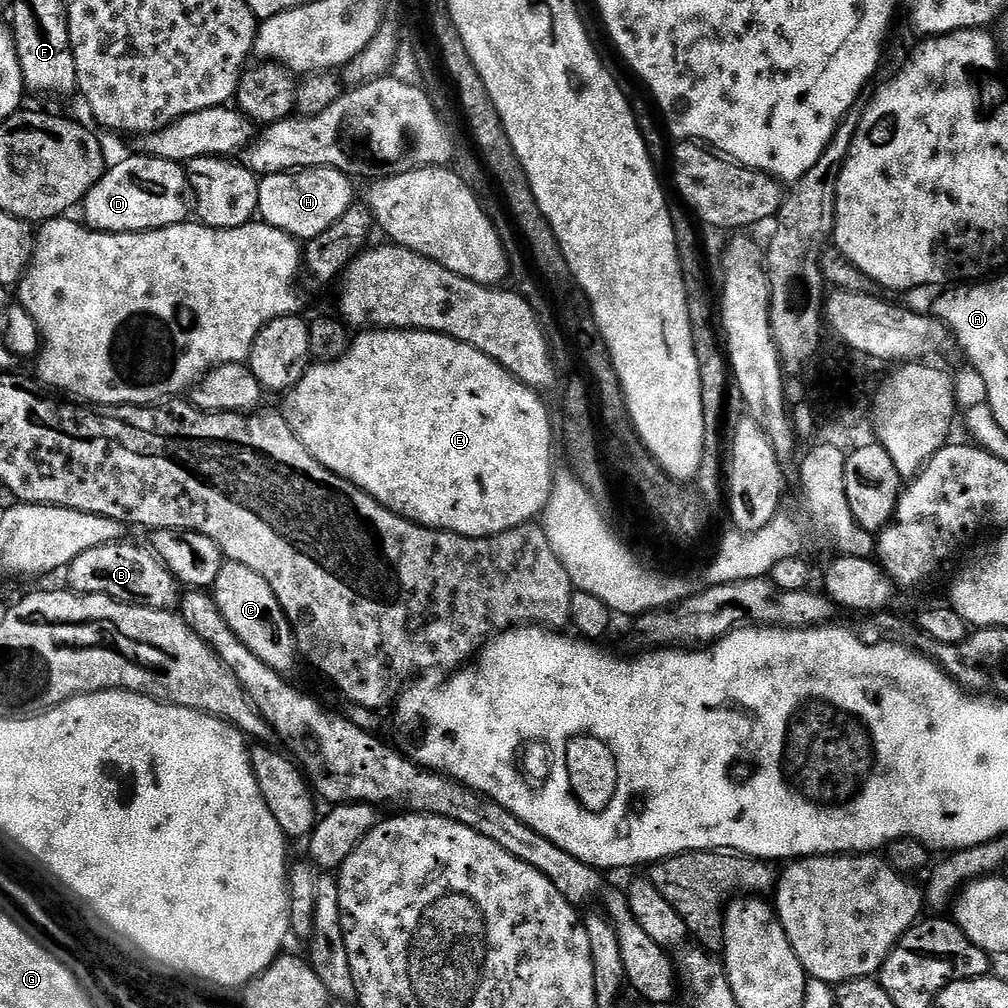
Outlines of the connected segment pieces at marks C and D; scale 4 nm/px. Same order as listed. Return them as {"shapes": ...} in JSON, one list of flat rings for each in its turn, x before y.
{"shapes":[[[225,561,213,584,212,597,232,633,255,657,266,662,278,673,288,673,294,660,298,658,297,642,278,598,274,596,265,579,255,574,249,567]],[[139,154,128,156,109,167,104,175,82,199,84,220,91,231,149,232,171,224,185,223,190,212,190,180,177,161,160,160,156,156]]]}

